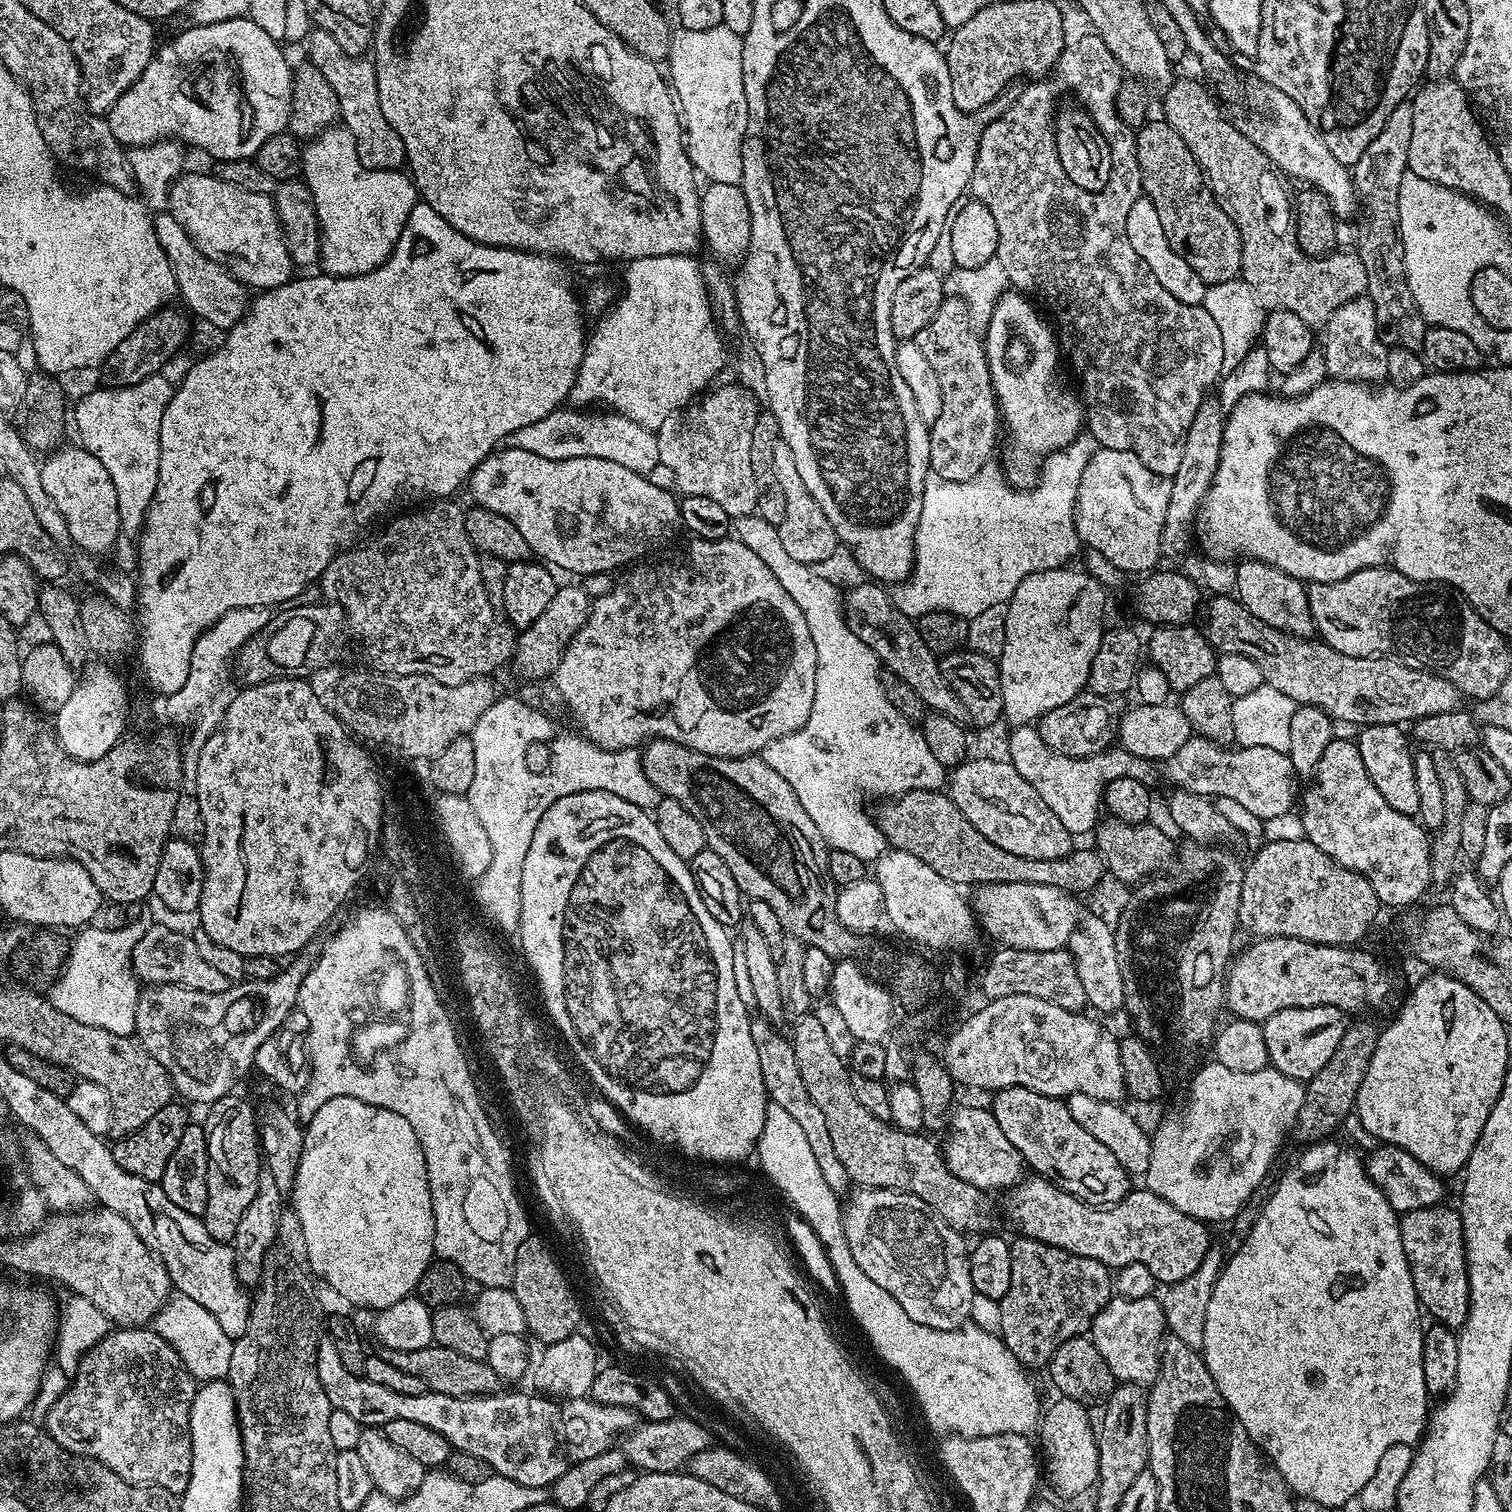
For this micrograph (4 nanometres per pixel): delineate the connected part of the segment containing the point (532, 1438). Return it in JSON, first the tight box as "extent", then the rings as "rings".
{"extent":[316,1338,637,1489],"rings":[[[331,1338],[321,1339],[320,1349],[316,1355],[318,1378],[322,1382],[322,1390],[326,1390],[326,1398],[330,1398],[333,1408],[346,1410],[362,1426],[383,1426],[386,1422],[394,1422],[394,1418],[406,1418],[409,1422],[418,1422],[428,1426],[457,1452],[465,1452],[482,1458],[493,1468],[495,1475],[505,1476],[527,1488],[547,1489],[570,1466],[582,1462],[586,1458],[594,1458],[594,1454],[602,1454],[613,1447],[612,1444],[637,1427],[636,1413],[622,1406],[602,1406],[591,1398],[565,1399],[561,1402],[543,1394],[527,1396],[524,1392],[507,1392],[501,1390],[495,1395],[450,1397],[425,1390],[422,1394],[398,1394],[394,1390],[386,1390],[386,1386],[378,1386],[378,1382],[370,1382],[362,1374],[346,1370],[342,1366],[342,1358],[338,1358],[338,1350]]]}

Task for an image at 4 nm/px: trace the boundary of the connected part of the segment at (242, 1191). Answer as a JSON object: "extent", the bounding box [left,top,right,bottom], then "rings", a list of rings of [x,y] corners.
{"extent":[203,1094,262,1242],"rings":[[[229,1094],[220,1100],[215,1100],[207,1109],[208,1120],[208,1193],[206,1194],[206,1210],[203,1214],[206,1230],[216,1240],[228,1242],[235,1237],[238,1222],[242,1222],[242,1214],[246,1214],[246,1206],[254,1202],[254,1194],[258,1194],[260,1177],[262,1175],[262,1151],[260,1133],[258,1131],[258,1116],[252,1113],[252,1108],[237,1094]]]}

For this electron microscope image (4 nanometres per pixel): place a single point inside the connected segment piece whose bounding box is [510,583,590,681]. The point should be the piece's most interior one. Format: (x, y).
(538, 648)

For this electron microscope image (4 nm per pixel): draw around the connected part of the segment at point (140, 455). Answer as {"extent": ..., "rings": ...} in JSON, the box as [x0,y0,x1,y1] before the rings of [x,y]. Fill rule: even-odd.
{"extent":[74,374,174,537],"rings":[[[164,374],[151,376],[125,388],[100,386],[97,392],[77,402],[76,412],[74,408],[79,447],[94,454],[94,458],[106,466],[110,482],[114,482],[114,490],[118,493],[120,530],[125,537],[139,537],[158,486],[162,414],[166,406],[170,406],[174,391],[173,381],[168,381],[166,377]]]}

